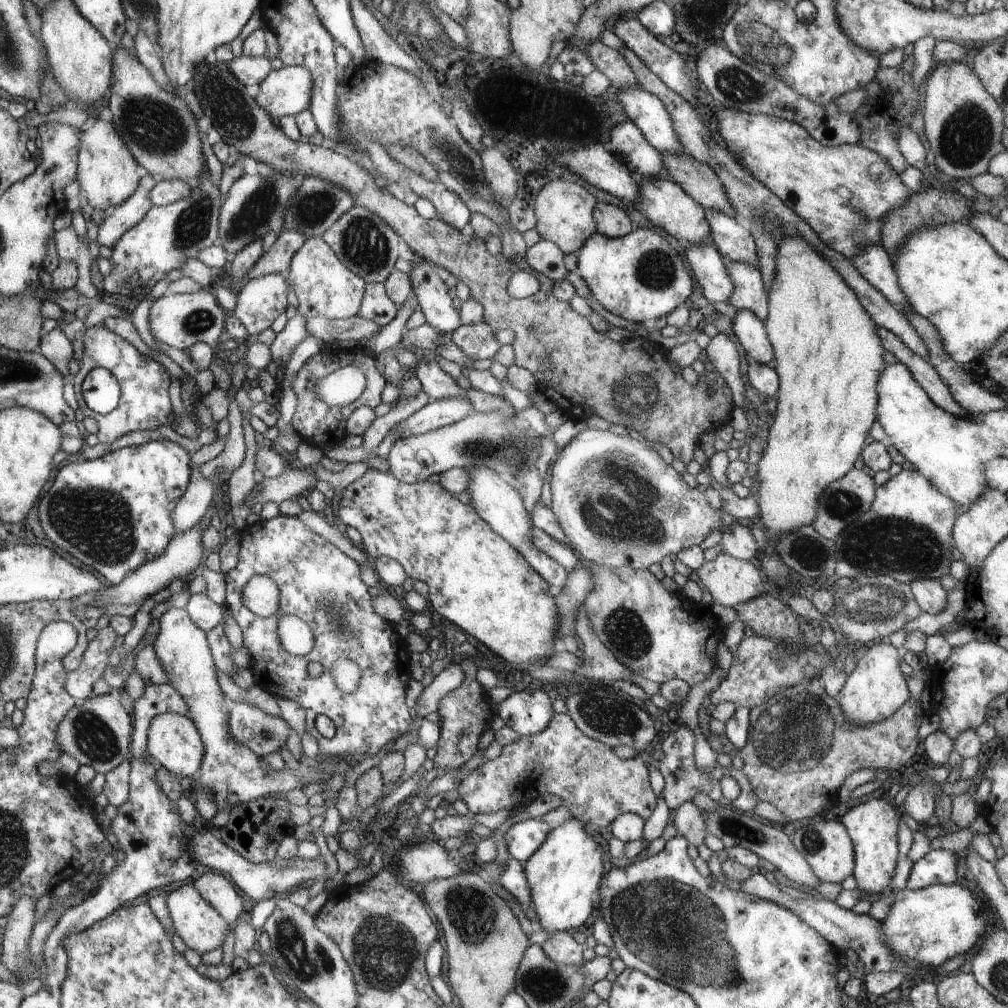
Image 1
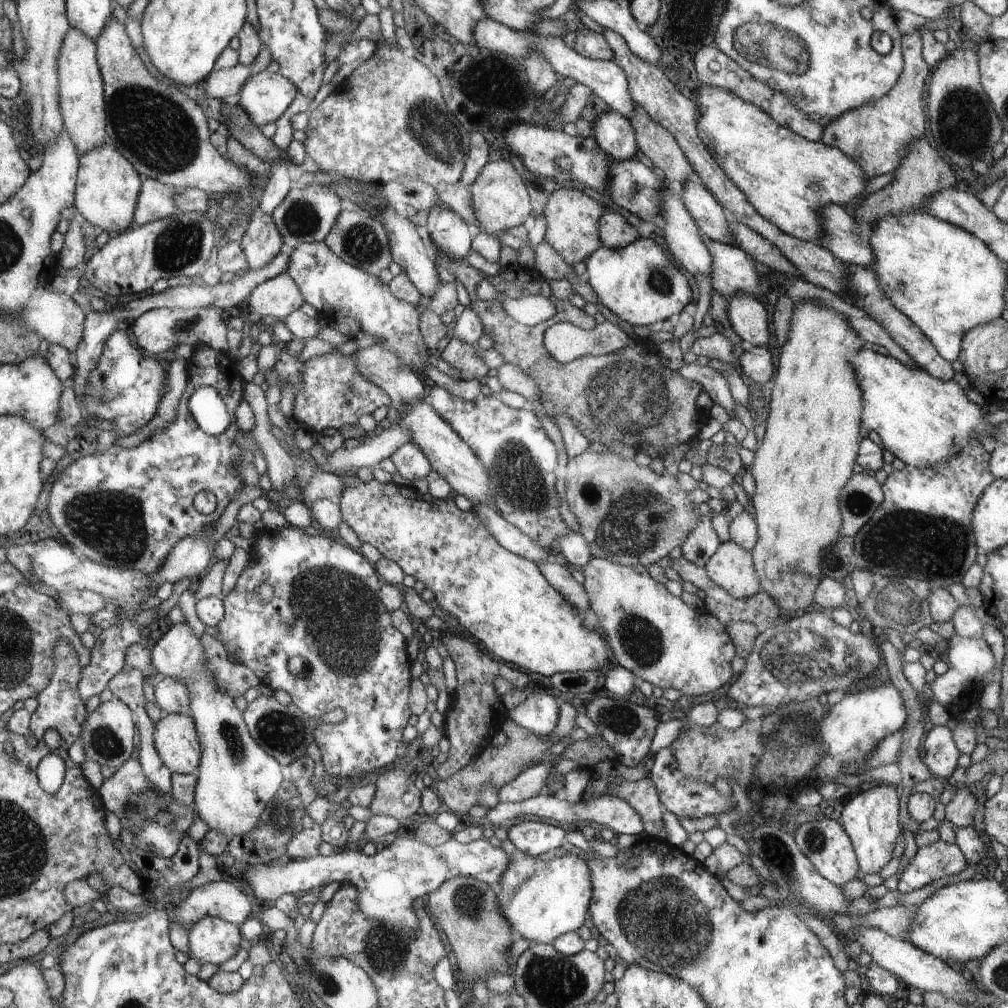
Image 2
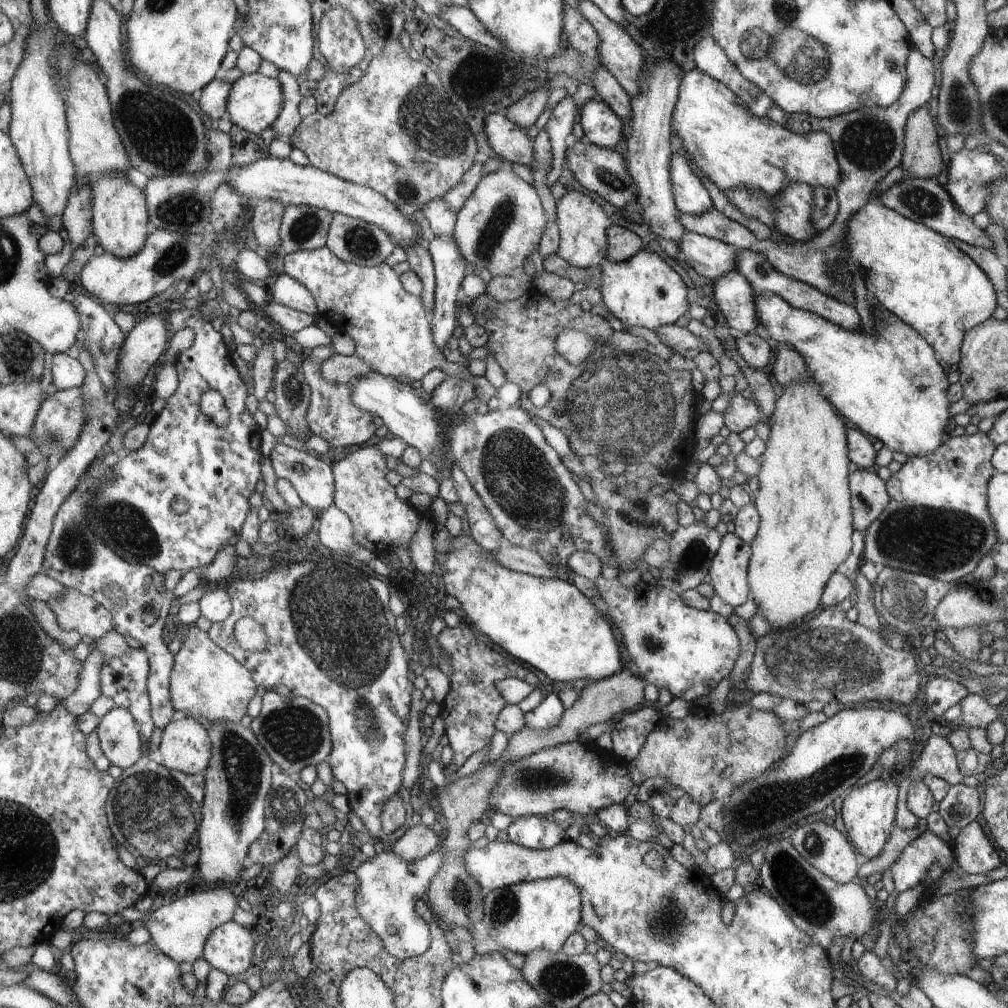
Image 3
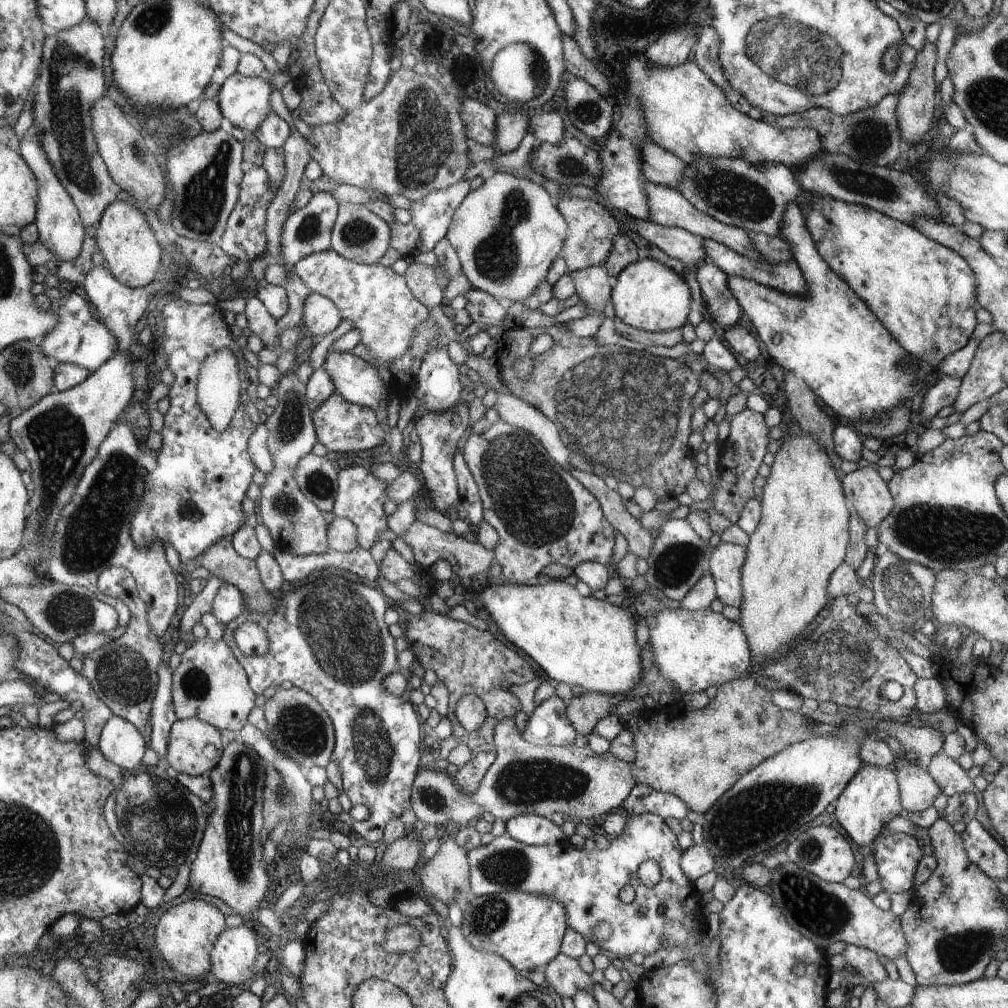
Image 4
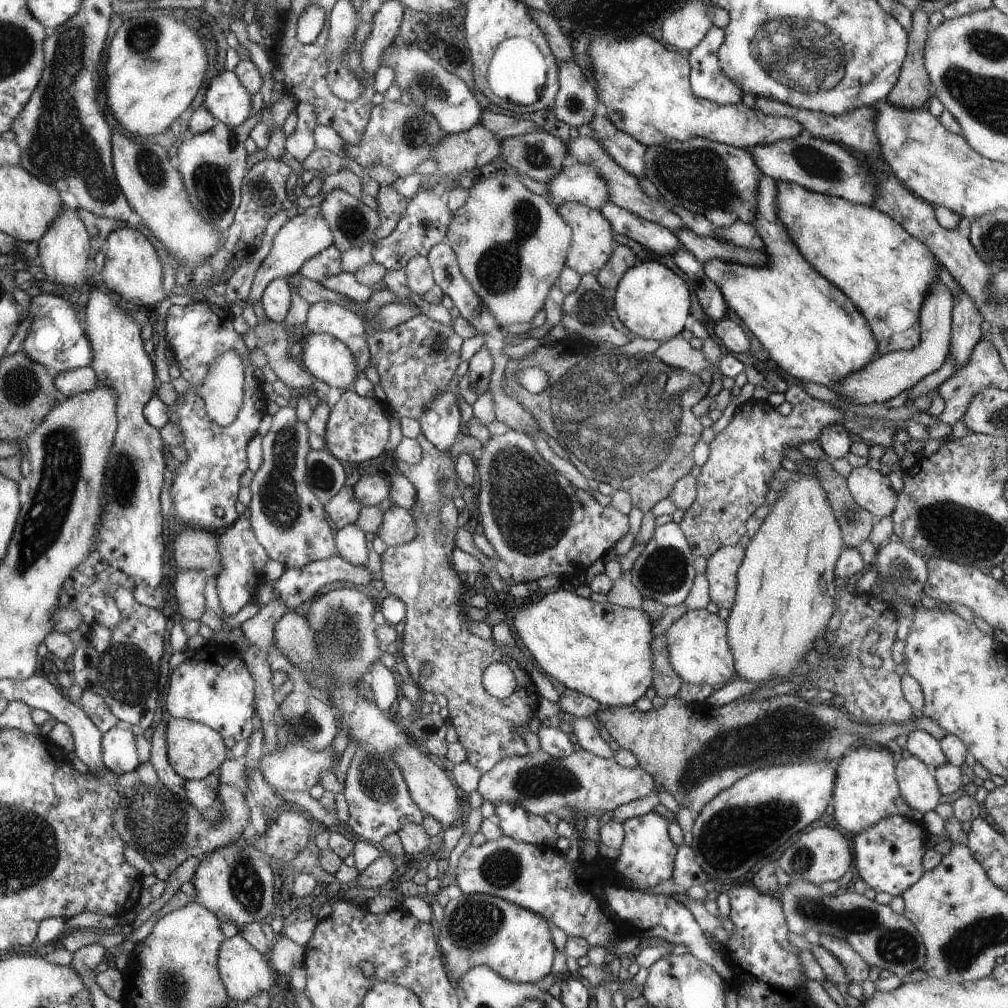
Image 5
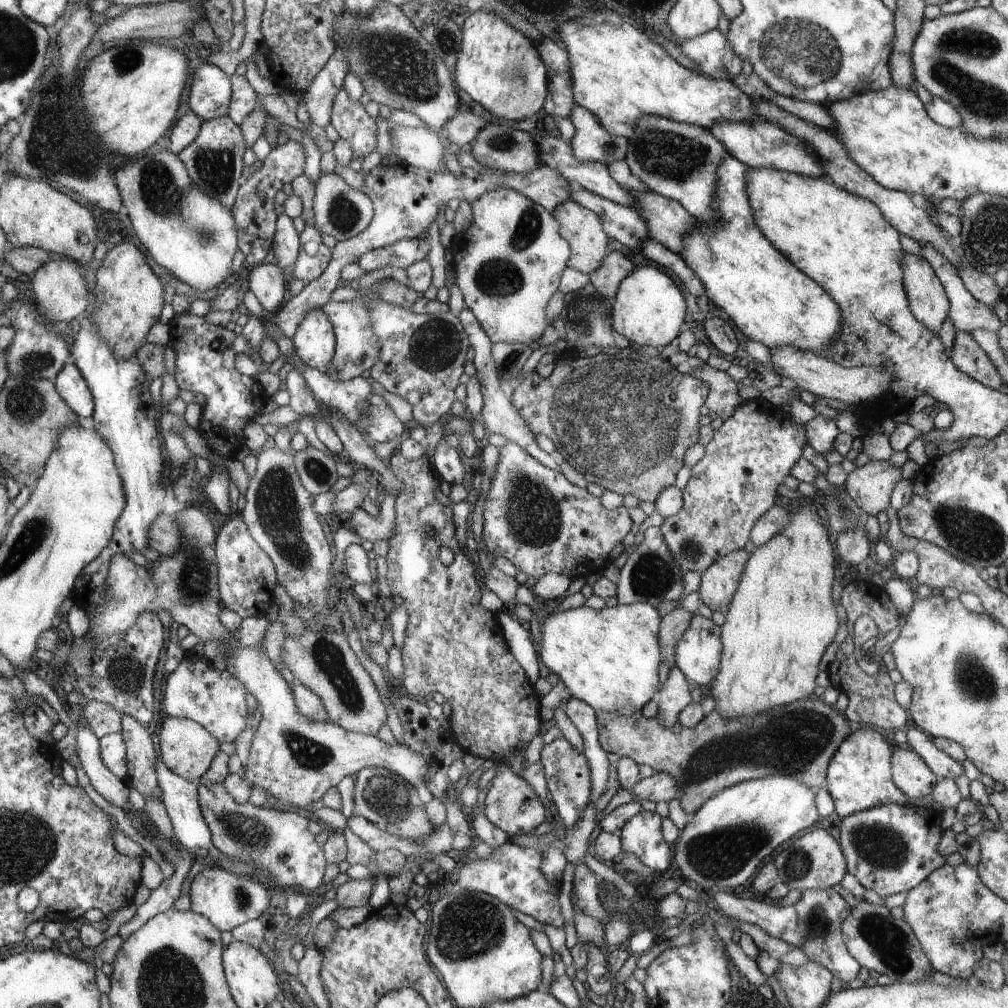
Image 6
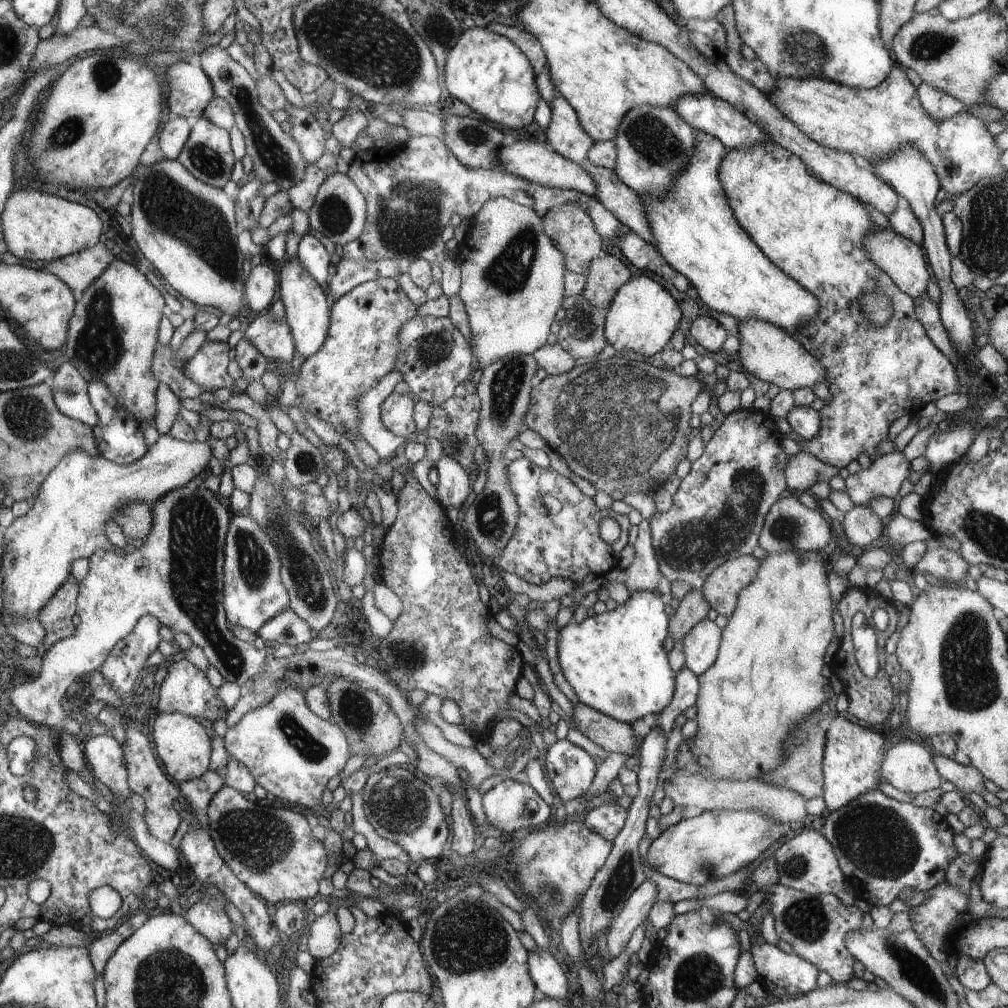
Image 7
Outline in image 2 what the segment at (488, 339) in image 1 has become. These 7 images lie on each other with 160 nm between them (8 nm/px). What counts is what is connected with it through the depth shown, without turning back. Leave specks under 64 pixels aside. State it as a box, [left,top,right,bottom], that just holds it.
[437,338,489,380]

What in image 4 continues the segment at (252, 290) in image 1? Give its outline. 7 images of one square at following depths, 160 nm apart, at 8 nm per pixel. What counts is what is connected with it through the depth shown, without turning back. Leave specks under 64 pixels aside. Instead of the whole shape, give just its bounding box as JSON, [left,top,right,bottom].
[303,291,343,336]

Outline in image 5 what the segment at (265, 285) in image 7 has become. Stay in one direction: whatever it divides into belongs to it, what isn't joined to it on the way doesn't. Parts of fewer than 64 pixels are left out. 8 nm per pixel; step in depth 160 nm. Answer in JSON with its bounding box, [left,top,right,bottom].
[261,277,291,322]

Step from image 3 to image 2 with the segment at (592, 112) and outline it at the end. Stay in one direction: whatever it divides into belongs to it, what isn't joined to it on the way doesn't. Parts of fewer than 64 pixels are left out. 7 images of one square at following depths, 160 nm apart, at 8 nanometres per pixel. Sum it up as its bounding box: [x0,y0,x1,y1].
[591,111,636,160]

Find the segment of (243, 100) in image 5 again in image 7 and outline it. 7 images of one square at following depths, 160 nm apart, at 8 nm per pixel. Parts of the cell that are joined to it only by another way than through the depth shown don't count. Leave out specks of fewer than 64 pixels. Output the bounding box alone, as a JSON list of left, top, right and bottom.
[166,62,215,120]

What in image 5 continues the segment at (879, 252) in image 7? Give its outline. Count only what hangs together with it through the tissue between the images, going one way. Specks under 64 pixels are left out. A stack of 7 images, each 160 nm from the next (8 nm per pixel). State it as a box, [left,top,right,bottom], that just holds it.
[829,281,953,404]

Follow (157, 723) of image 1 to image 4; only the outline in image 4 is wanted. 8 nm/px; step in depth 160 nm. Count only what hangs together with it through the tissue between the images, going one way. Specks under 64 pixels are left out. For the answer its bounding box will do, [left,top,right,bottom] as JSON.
[166,718,224,776]

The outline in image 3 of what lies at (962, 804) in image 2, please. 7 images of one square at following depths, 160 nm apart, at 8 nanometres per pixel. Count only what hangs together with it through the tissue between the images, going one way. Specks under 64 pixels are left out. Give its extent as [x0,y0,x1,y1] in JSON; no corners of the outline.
[938,784,982,828]

